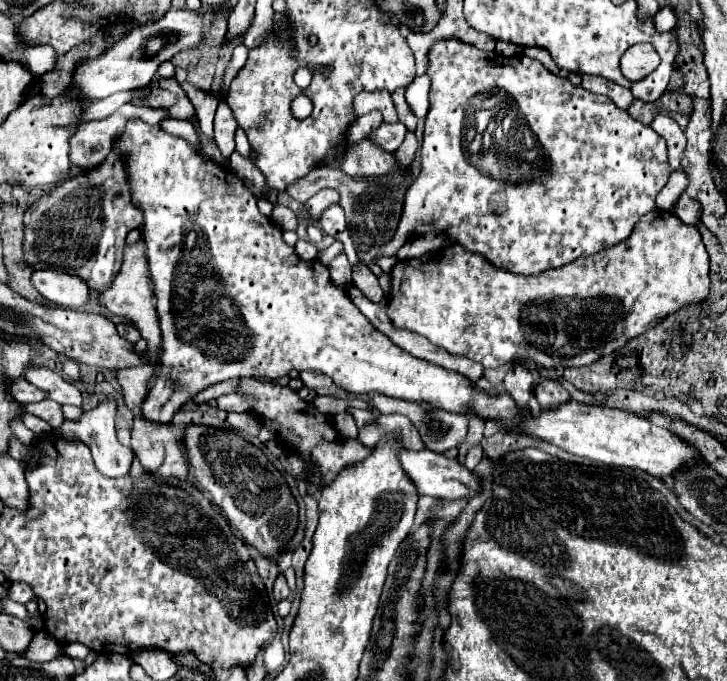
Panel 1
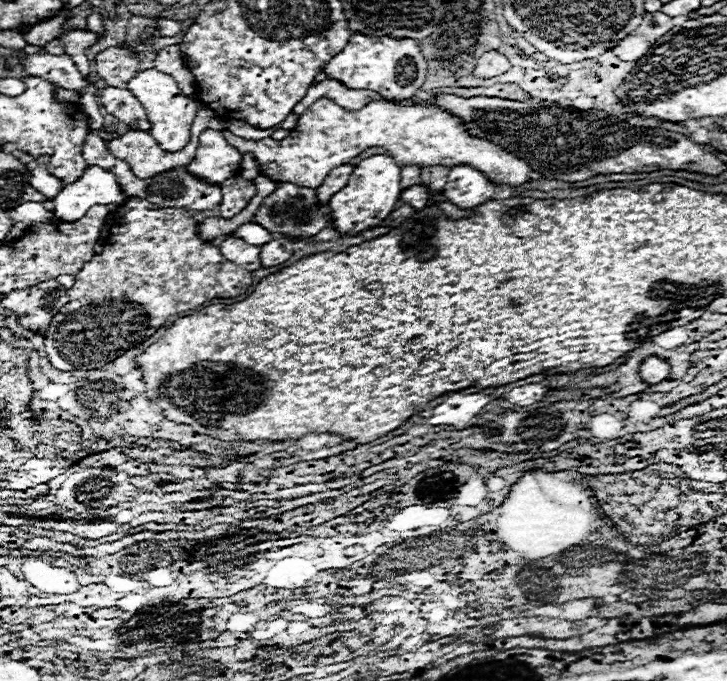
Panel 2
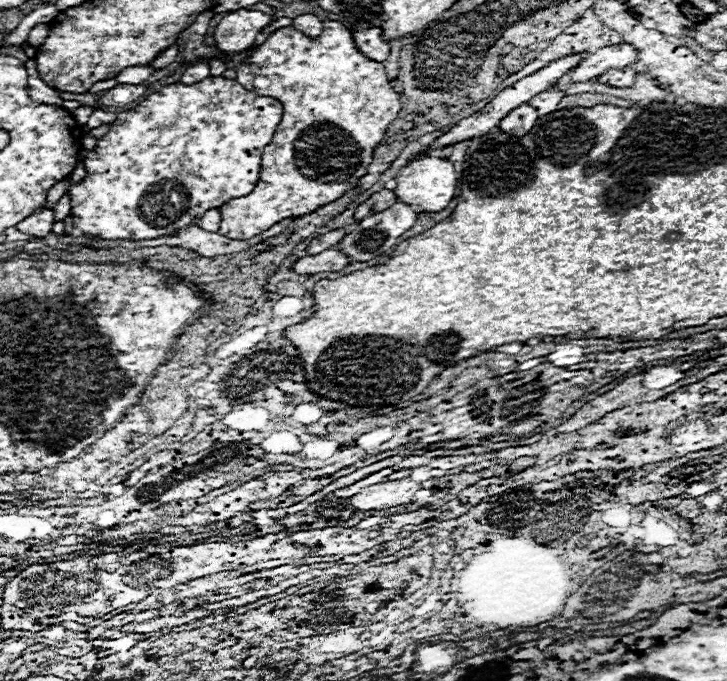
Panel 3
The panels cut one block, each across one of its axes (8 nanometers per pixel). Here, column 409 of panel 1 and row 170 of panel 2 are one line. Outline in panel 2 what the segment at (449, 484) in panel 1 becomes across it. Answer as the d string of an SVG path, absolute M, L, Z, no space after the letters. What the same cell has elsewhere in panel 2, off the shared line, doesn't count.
M452 166L442 194L458 208L474 208L494 196L494 184L470 166Z

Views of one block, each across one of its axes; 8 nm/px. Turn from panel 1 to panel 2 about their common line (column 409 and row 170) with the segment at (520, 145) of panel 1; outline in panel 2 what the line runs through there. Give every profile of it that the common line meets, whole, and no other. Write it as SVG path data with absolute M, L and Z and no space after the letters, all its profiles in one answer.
M204 130L196 150L196 158L186 166L198 178L224 182L240 172L242 154L230 146L220 130Z

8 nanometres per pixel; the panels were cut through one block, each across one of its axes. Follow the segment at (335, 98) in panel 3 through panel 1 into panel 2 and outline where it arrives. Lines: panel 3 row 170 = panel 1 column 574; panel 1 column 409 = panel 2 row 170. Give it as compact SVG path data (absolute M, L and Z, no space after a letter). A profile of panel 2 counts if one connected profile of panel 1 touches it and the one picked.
M320 98L300 116L296 128L292 128L290 136L284 140L244 140L230 130L222 130L222 134L238 152L254 154L262 176L268 176L274 182L294 182L306 188L320 186L332 168L348 164L350 158L372 146L386 148L388 154L402 166L416 164L450 168L462 162L464 166L474 166L482 170L482 174L486 174L486 178L490 178L494 186L508 184L516 188L532 180L532 168L522 162L522 158L490 142L490 138L470 136L466 124L458 116L436 106L400 106L376 100L366 104L358 112L346 112L338 104Z

